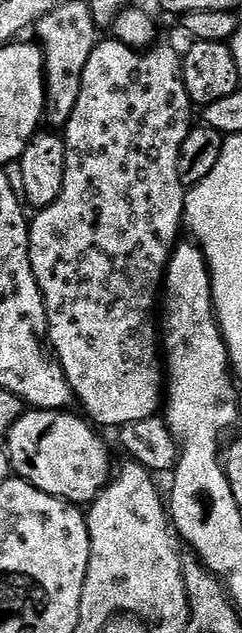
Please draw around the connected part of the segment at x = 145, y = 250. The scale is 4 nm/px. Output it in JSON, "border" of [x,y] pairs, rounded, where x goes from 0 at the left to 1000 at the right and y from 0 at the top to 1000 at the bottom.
{"border":[[[471,58],[430,60],[397,68],[384,84],[368,84],[368,96],[351,96],[351,122],[335,122],[335,153],[318,153],[318,172],[302,172],[302,185],[256,209],[260,226],[277,232],[260,303],[236,311],[236,318],[174,329],[149,338],[161,341],[149,346],[140,341],[120,352],[128,417],[194,483],[202,547],[236,562],[244,580],[285,602],[298,626],[347,643],[339,648],[355,660],[413,676],[488,678],[533,671],[533,665],[599,665],[599,659],[657,656],[665,638],[682,630],[682,573],[665,566],[665,529],[645,517],[649,487],[665,479],[665,449],[674,436],[690,433],[690,415],[707,409],[707,401],[723,398],[723,385],[744,382],[740,359],[748,365],[764,352],[756,344],[764,297],[731,280],[731,248],[748,242],[748,223],[764,223],[798,199],[789,190],[798,164],[764,141],[744,82],[723,82],[707,74],[657,73],[574,79],[492,66]]]}

